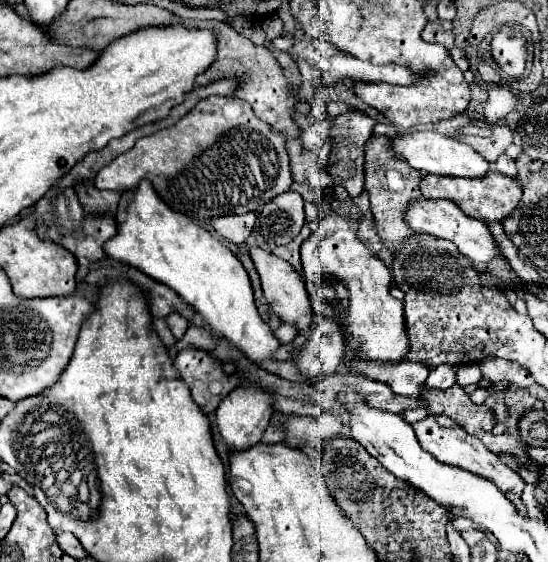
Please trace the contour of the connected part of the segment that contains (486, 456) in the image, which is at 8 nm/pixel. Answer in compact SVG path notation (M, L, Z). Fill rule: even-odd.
M429 415L429 419L425 419L425 425L413 425L417 439L421 443L421 447L425 451L429 451L437 461L441 463L449 463L453 467L461 467L473 475L485 477L489 481L493 481L505 495L507 493L515 493L515 495L523 495L523 487L525 481L519 477L519 473L511 467L507 467L497 455L493 455L489 449L485 449L485 445L479 439L473 439L473 435L467 435L467 431L455 423L453 419L445 417L445 415Z

